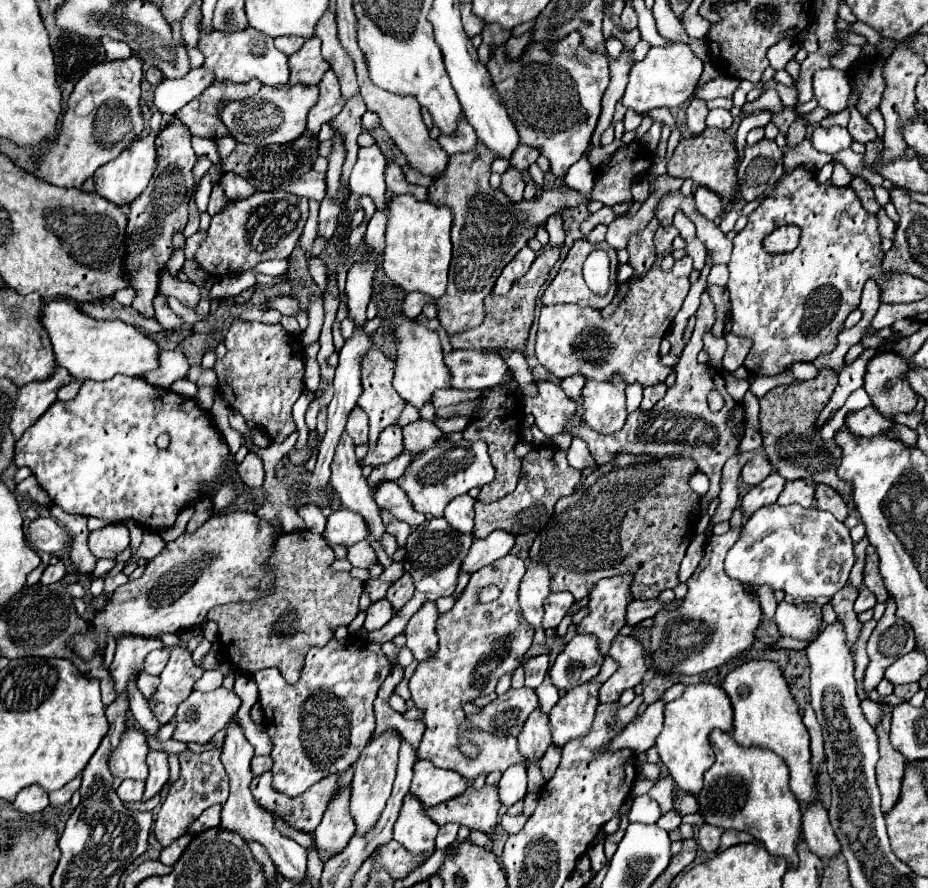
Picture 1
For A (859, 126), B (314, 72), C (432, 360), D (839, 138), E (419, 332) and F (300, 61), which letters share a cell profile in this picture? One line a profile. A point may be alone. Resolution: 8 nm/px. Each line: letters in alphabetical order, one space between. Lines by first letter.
A
B F
C E
D

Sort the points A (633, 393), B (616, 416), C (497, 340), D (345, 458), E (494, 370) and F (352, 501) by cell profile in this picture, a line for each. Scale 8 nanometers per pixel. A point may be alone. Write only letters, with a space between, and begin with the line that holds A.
A
B
C
D F
E

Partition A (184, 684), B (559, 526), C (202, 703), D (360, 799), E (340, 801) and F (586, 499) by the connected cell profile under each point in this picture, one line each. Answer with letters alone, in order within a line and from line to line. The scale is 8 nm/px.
A
B F
C
D
E

